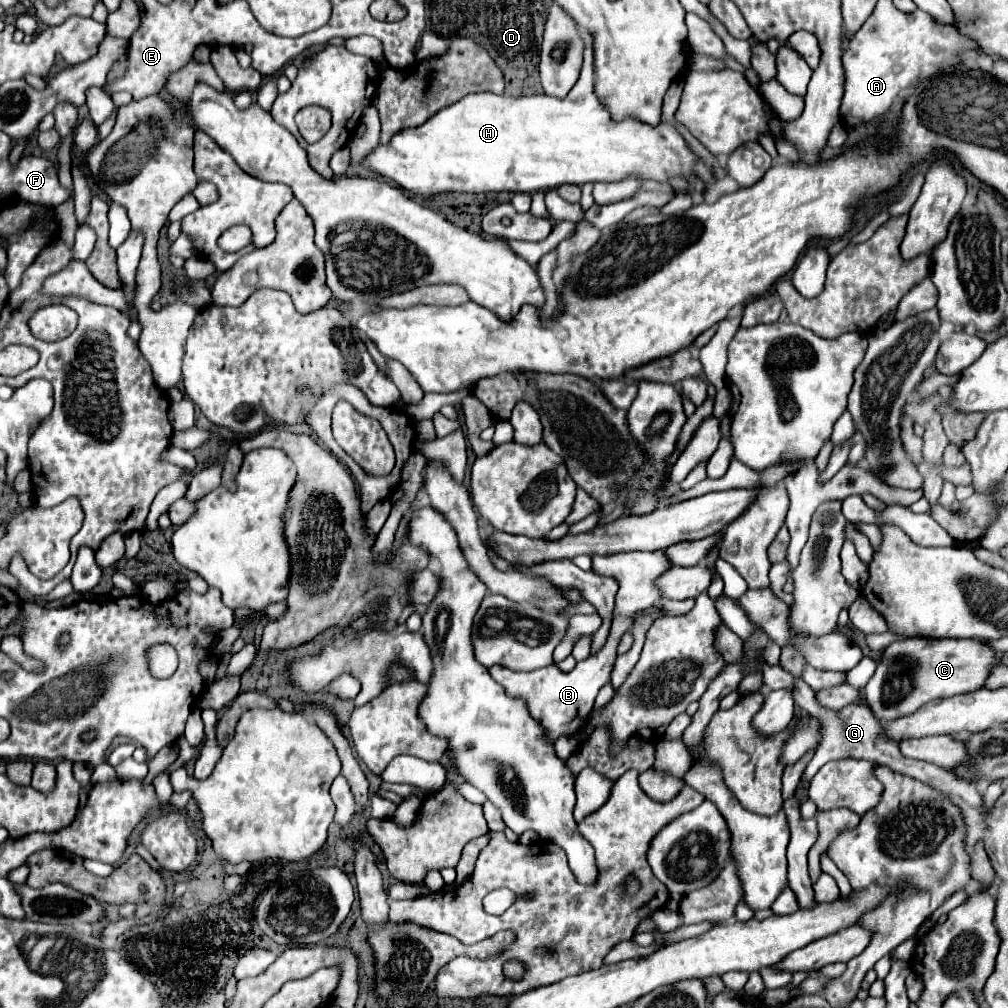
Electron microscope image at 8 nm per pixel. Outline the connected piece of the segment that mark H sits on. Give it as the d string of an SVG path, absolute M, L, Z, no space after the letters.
M590 45L583 53L579 80L565 98L551 98L547 94L521 98L491 92L467 94L459 102L431 116L425 124L393 134L387 144L379 144L375 150L371 150L359 166L373 170L403 190L421 196L445 192L537 192L557 188L561 184L615 182L625 176L657 182L667 182L671 176L695 176L697 156L689 150L673 124L647 126L633 118L611 122L607 108L601 106L593 92L593 62L593 48Z

